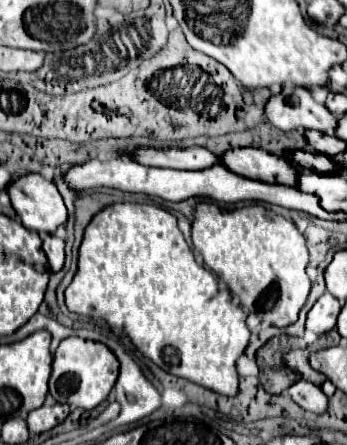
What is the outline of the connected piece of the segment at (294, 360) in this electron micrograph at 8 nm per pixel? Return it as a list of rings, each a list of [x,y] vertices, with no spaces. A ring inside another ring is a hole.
[[[313,348],[291,350],[291,352],[287,352],[287,354],[283,356],[283,362],[285,362],[291,370],[297,370],[297,372],[301,374],[301,378],[305,378],[305,380],[309,380],[309,382],[321,386],[323,380],[325,380],[325,376],[309,366],[309,354],[311,354],[311,350],[313,350]]]

